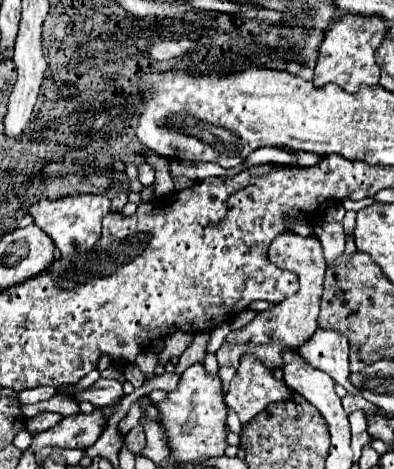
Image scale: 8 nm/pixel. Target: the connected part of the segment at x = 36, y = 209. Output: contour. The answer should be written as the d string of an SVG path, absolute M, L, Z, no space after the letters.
M83 194L83 196L67 196L67 198L61 198L61 200L55 200L55 202L39 200L39 202L31 204L29 216L33 218L33 222L43 232L47 232L53 238L53 242L55 242L57 250L61 252L61 256L71 258L77 252L91 250L97 244L97 240L101 238L101 220L109 212L109 208L111 208L109 198Z

